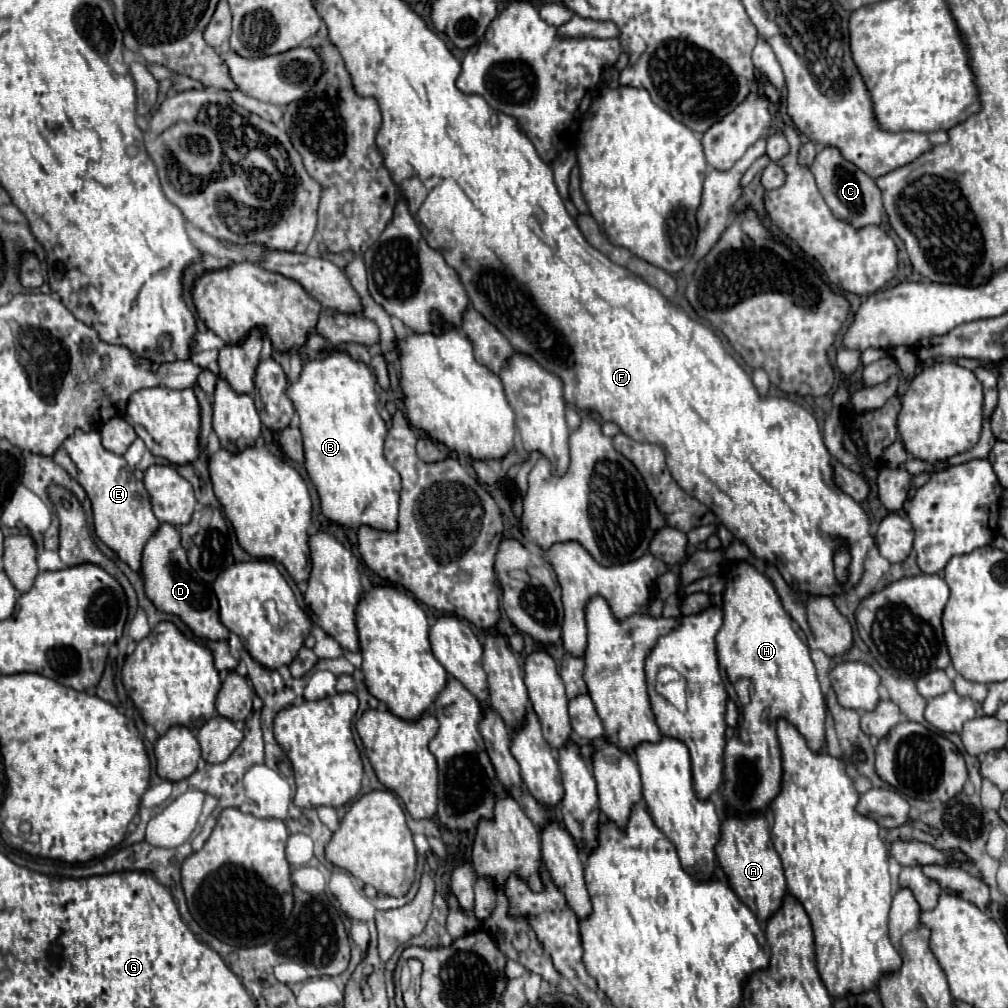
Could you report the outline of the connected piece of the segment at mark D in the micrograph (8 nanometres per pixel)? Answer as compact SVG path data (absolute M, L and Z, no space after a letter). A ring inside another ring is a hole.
M160 524L158 532L148 540L142 554L142 580L148 598L160 612L176 614L194 636L204 640L228 640L230 632L220 624L218 600L210 584L206 584L188 564L186 552L180 544L180 532L174 526Z

